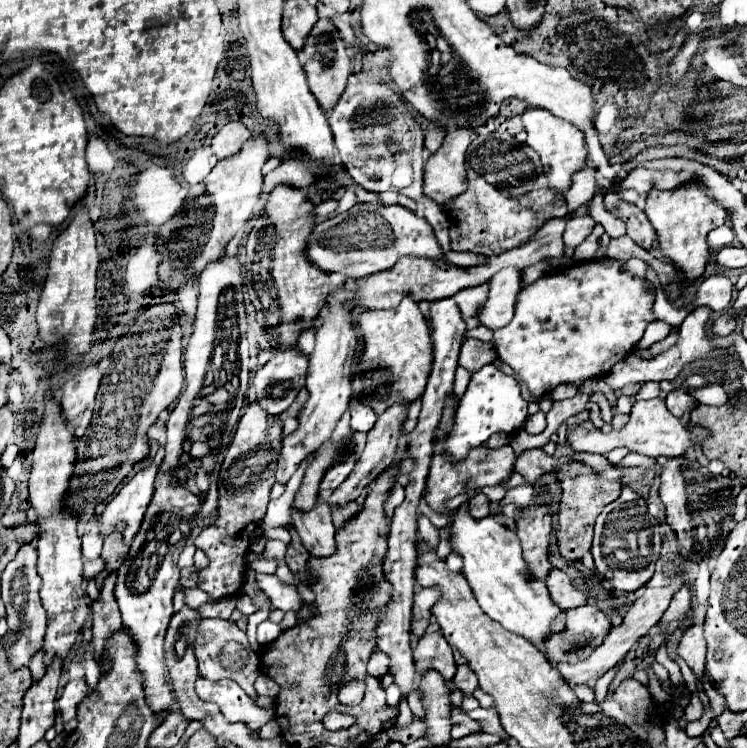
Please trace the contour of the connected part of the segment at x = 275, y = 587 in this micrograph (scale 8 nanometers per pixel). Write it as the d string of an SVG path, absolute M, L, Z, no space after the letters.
M257 574L257 584L269 596L269 600L275 608L281 608L283 612L301 610L303 602L301 602L297 590L293 586L281 582L277 578L277 574Z

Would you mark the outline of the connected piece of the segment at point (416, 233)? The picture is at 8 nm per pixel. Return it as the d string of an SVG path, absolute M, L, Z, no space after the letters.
M355 204L351 210L319 222L307 244L309 260L325 272L341 272L349 278L361 278L391 268L403 256L431 256L443 260L443 250L431 224L401 204Z

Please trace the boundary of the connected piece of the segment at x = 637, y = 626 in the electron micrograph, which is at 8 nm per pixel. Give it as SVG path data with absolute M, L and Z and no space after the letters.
M675 576L673 578L673 582L669 584L669 586L665 586L665 588L647 588L645 590L645 594L637 600L637 604L633 604L629 610L627 610L627 614L625 614L625 618L623 618L623 624L619 626L619 628L613 628L611 632L609 632L609 636L603 640L603 644L587 658L587 660L583 660L583 662L579 662L579 664L575 664L575 666L569 666L569 664L553 664L553 661L549 660L552 665L559 668L559 672L561 672L561 676L565 678L565 680L571 680L571 682L575 682L575 684L587 684L589 688L593 688L595 686L595 682L597 682L597 678L599 676L603 676L607 670L611 670L611 668L615 668L615 664L619 664L623 658L625 658L625 654L631 650L631 646L641 638L641 636L645 636L657 622L659 622L659 618L663 616L663 612L667 610L667 606L669 606L669 602L671 602L671 598L673 598L673 594L677 592L681 588L681 578L679 576Z

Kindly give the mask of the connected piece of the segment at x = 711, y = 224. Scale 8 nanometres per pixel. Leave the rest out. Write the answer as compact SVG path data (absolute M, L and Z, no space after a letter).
M689 180L673 190L651 188L647 194L645 214L657 232L663 254L677 264L677 268L683 272L683 280L689 282L699 278L709 260L709 246L705 240L707 232L721 226L727 216L725 208L721 208L717 200L711 200L707 186L699 180Z

